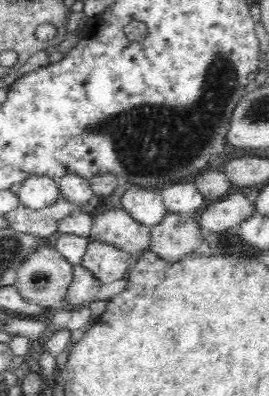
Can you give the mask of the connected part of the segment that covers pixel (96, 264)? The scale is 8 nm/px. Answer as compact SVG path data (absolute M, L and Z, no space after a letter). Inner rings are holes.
M90 241L81 266L89 269L102 284L110 283L124 279L130 258L130 254L112 245Z

